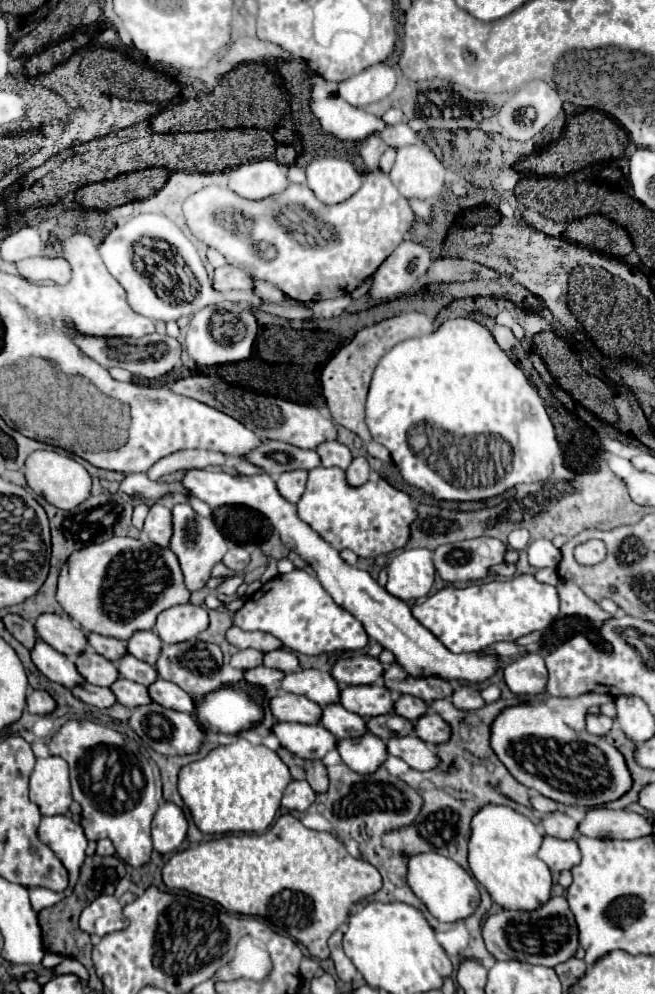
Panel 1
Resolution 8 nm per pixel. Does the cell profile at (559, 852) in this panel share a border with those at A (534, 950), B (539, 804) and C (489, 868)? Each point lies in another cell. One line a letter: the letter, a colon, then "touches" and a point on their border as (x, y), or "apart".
A: apart
B: apart
C: touches (542, 859)

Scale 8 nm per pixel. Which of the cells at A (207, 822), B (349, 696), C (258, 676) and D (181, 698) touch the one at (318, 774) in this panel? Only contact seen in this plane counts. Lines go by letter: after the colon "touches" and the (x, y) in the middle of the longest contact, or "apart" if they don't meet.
A: touches (285, 764)
B: apart
C: apart
D: apart

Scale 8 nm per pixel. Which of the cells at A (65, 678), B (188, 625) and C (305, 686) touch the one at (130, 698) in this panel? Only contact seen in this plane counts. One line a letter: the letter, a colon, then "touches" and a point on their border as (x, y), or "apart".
A: apart
B: apart
C: apart

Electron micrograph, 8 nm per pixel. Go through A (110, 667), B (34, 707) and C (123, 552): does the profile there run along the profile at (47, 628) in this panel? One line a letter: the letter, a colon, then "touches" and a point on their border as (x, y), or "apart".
A: touches (80, 654)
B: apart
C: touches (76, 624)

